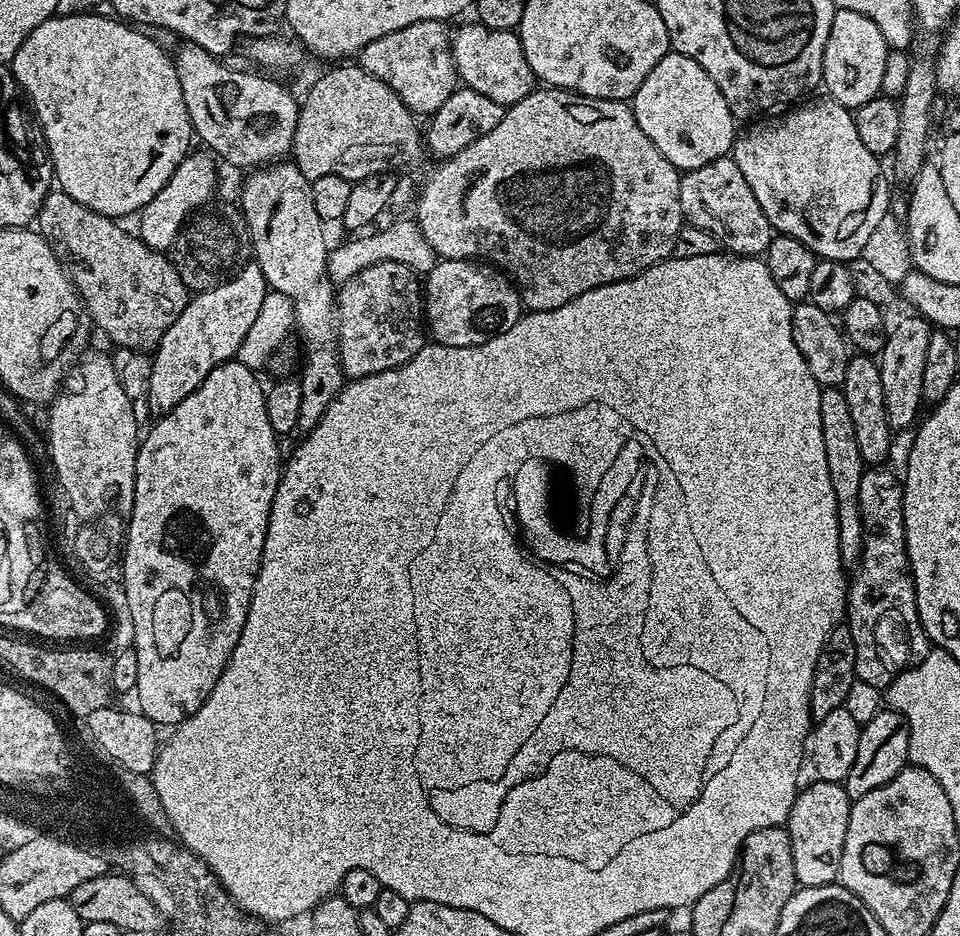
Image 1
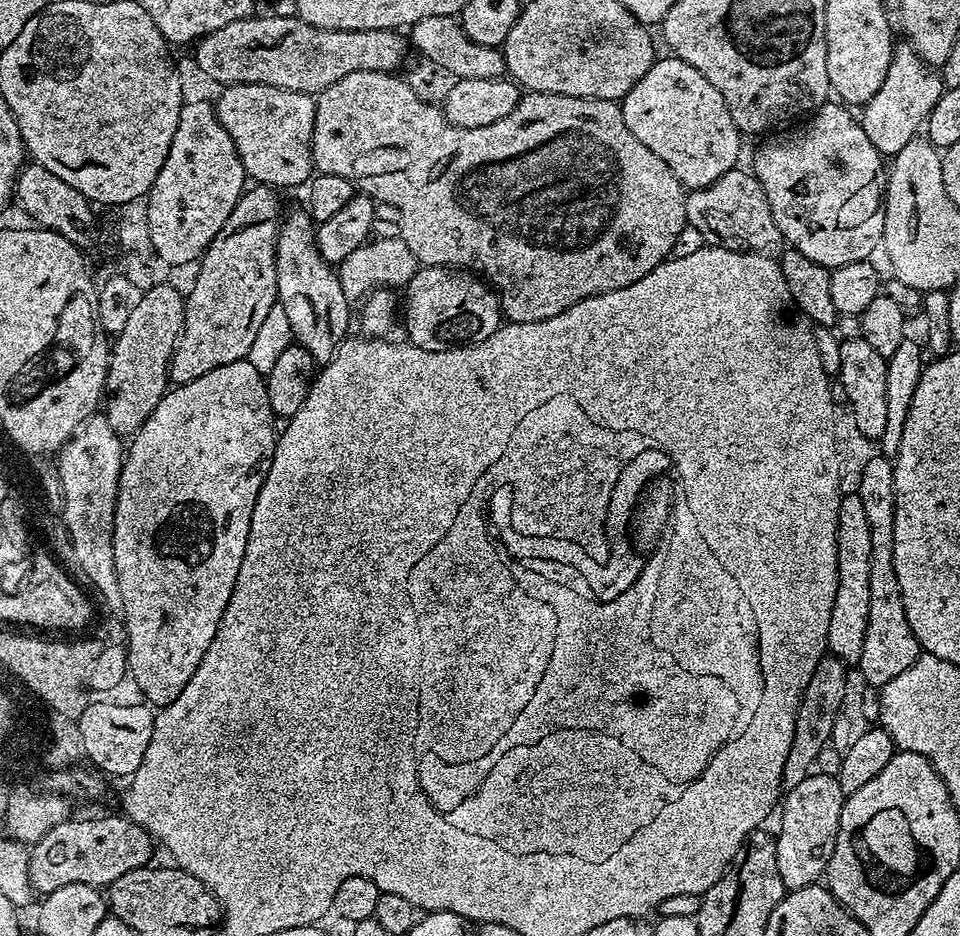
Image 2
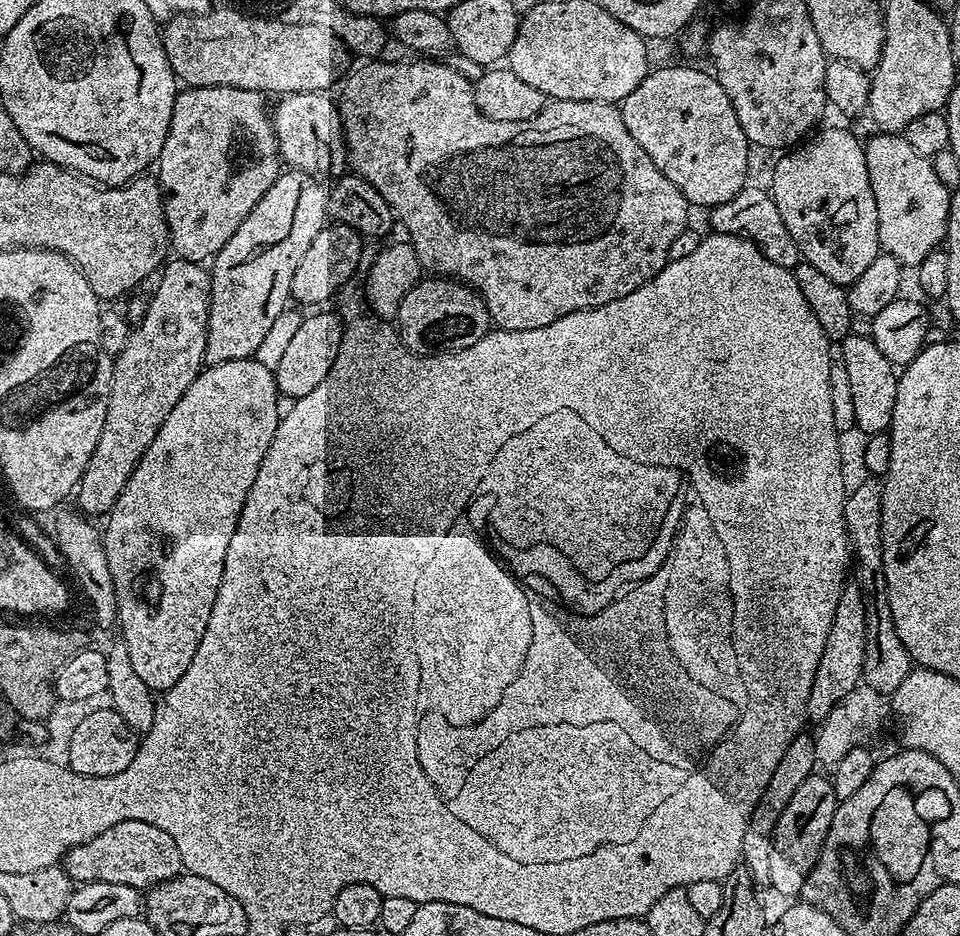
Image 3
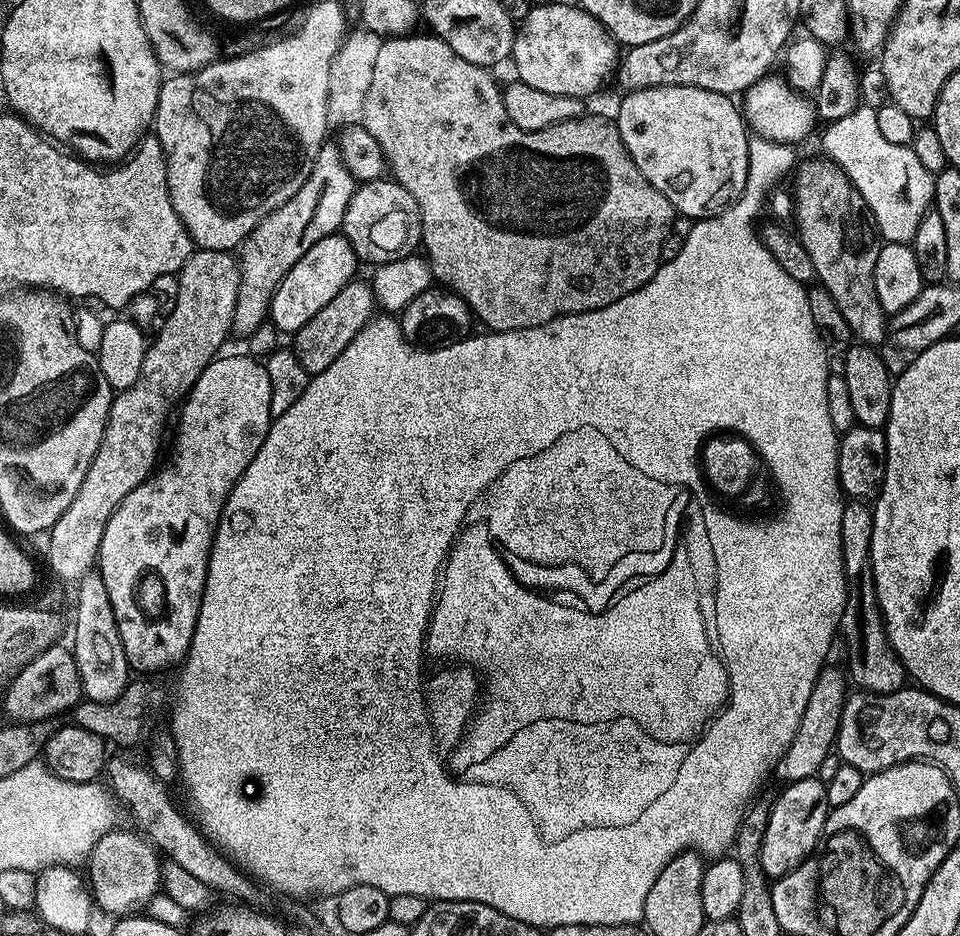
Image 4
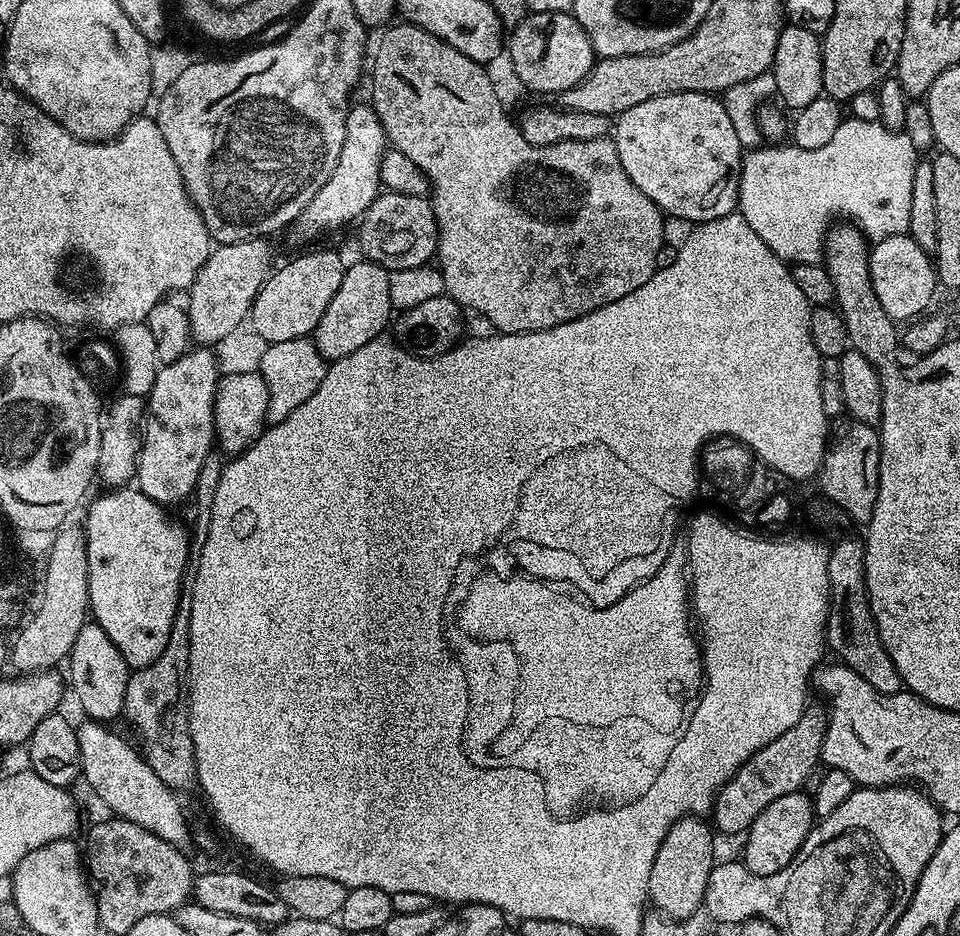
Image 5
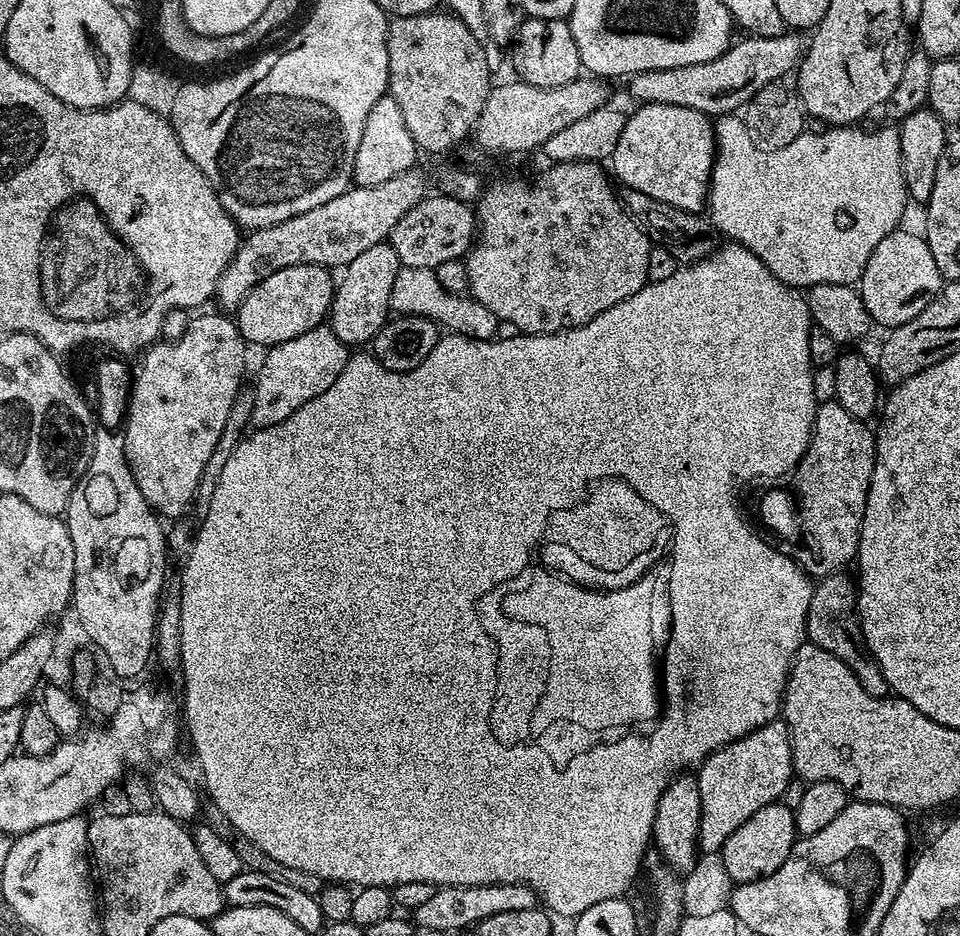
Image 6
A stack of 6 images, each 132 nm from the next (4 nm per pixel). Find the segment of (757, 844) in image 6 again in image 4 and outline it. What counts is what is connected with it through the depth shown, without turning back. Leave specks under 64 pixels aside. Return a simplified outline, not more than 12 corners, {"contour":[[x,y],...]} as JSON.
{"contour":[[823,779],[772,800],[762,870],[788,876],[817,851],[829,814]]}

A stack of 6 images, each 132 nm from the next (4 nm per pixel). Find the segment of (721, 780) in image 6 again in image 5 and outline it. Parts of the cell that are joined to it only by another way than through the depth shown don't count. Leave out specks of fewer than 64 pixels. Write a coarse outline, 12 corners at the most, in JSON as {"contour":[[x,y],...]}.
{"contour":[[825,705],[755,752],[720,787],[715,831],[747,833],[821,763]]}

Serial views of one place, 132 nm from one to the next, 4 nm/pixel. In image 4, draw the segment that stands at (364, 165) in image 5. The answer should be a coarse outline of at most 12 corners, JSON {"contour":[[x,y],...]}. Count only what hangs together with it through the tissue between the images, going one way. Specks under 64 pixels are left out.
{"contour":[[324,146],[245,238],[231,331],[269,319],[285,274],[341,231],[354,181]]}

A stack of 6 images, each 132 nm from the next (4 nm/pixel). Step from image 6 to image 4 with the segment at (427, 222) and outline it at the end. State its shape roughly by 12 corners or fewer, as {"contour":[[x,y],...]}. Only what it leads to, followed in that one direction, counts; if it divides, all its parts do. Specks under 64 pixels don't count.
{"contour":[[391,178],[352,190],[340,223],[357,261],[405,256],[414,198]]}

